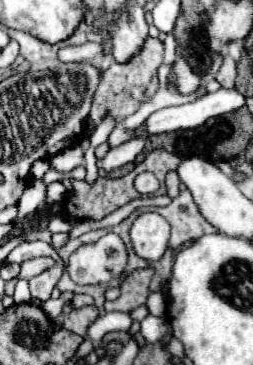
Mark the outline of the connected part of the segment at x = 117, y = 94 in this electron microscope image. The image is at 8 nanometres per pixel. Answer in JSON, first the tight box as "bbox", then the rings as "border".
{"bbox":[89,37,163,123],"border":[[[147,37],[145,43],[141,45],[139,53],[135,53],[129,61],[125,61],[125,63],[111,63],[111,67],[101,77],[101,83],[97,87],[97,93],[95,93],[89,117],[95,123],[101,123],[101,117],[105,115],[105,111],[109,111],[115,119],[127,117],[133,111],[137,111],[137,107],[143,101],[143,93],[145,93],[147,85],[151,83],[151,77],[157,73],[161,63],[163,63],[163,43],[159,39],[153,39],[153,37]]]}

